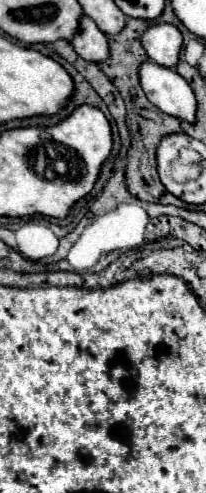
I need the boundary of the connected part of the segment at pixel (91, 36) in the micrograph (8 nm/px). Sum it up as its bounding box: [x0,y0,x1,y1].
[71,16,109,64]

